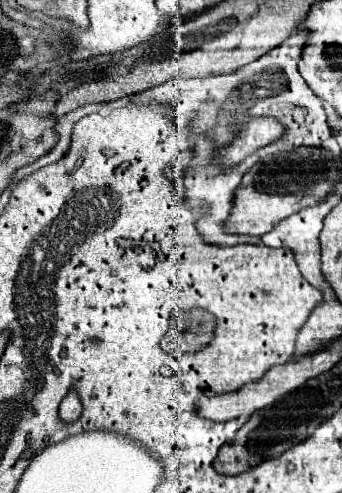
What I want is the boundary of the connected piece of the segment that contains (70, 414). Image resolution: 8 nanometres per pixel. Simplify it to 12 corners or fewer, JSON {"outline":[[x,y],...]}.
{"outline":[[74,388],[62,398],[58,414],[66,424],[82,414],[82,400]]}

